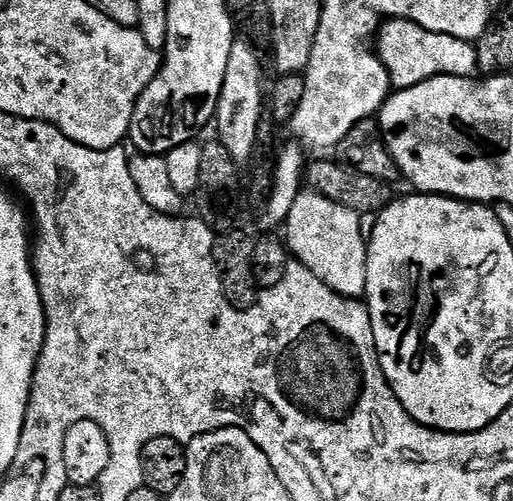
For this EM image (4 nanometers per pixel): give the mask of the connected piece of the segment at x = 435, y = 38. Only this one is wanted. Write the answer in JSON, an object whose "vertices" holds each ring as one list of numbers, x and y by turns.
{"vertices":[[385,19,380,24,375,35,375,54,387,69,390,84,397,89,414,87,440,75,469,77,478,70,477,48,470,40,428,31,406,19]]}

